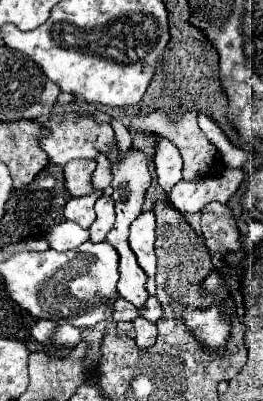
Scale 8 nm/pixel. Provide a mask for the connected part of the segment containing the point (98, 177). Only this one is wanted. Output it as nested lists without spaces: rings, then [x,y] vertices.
[[[100,154],[100,158],[98,158],[98,166],[96,166],[94,174],[92,174],[92,186],[94,186],[96,190],[104,190],[104,188],[110,186],[110,182],[112,182],[110,162],[108,162],[108,158],[106,158],[104,154]]]

